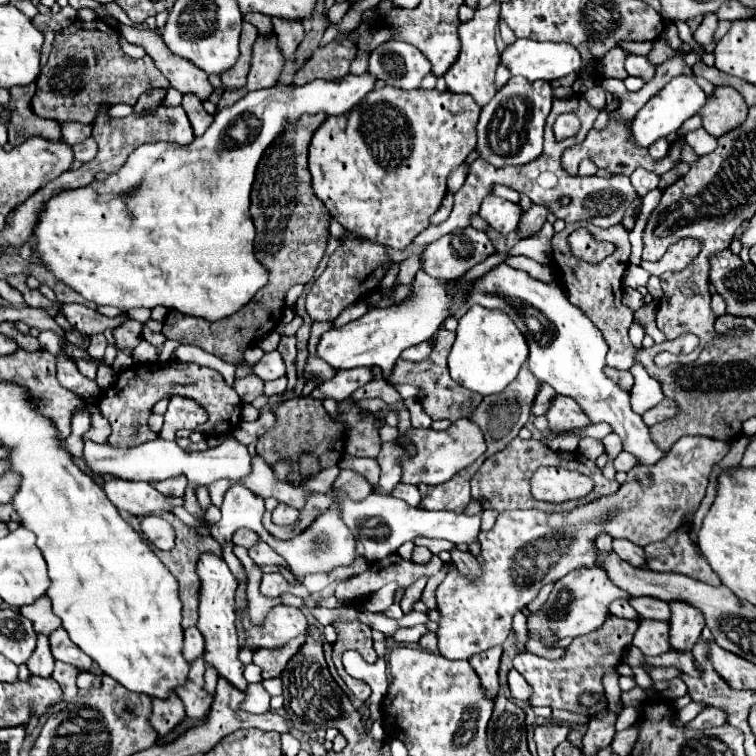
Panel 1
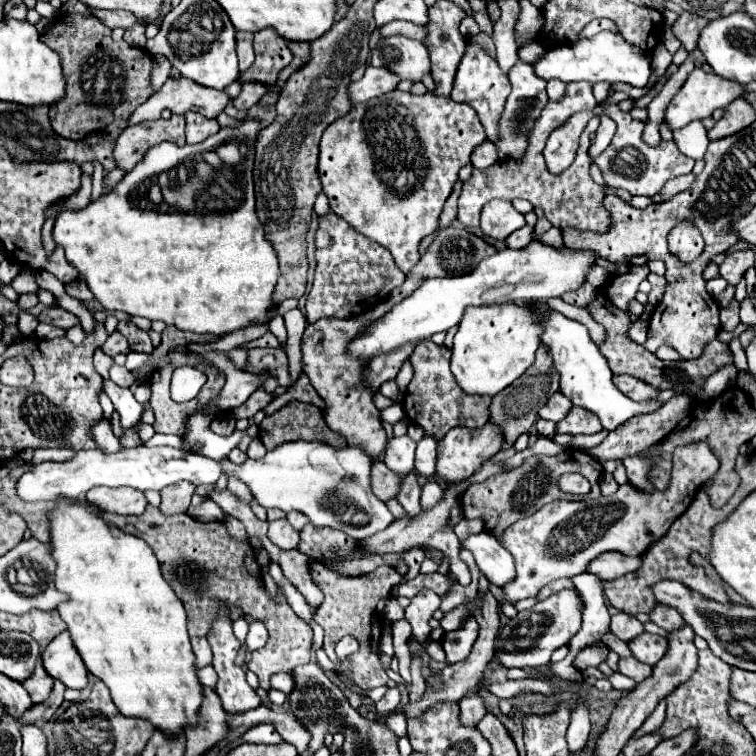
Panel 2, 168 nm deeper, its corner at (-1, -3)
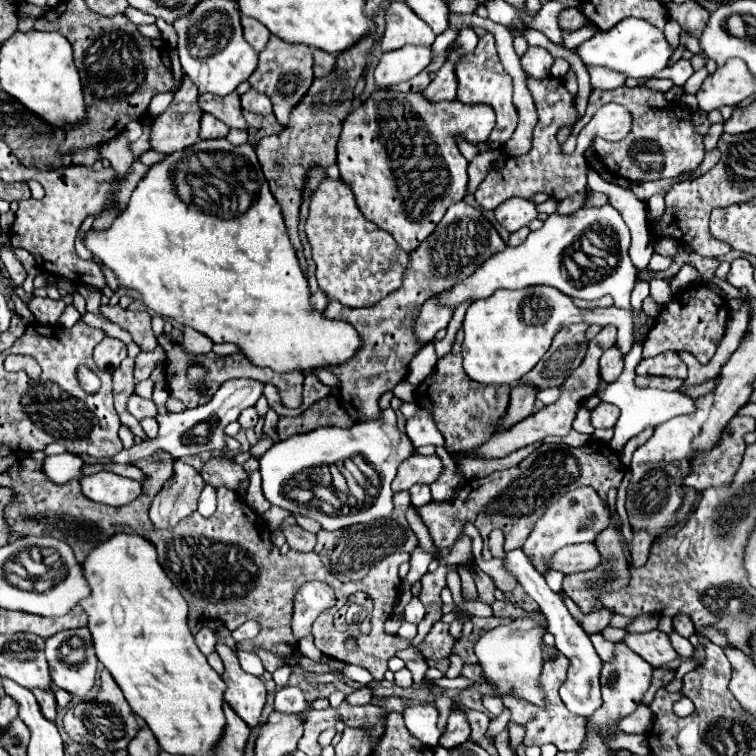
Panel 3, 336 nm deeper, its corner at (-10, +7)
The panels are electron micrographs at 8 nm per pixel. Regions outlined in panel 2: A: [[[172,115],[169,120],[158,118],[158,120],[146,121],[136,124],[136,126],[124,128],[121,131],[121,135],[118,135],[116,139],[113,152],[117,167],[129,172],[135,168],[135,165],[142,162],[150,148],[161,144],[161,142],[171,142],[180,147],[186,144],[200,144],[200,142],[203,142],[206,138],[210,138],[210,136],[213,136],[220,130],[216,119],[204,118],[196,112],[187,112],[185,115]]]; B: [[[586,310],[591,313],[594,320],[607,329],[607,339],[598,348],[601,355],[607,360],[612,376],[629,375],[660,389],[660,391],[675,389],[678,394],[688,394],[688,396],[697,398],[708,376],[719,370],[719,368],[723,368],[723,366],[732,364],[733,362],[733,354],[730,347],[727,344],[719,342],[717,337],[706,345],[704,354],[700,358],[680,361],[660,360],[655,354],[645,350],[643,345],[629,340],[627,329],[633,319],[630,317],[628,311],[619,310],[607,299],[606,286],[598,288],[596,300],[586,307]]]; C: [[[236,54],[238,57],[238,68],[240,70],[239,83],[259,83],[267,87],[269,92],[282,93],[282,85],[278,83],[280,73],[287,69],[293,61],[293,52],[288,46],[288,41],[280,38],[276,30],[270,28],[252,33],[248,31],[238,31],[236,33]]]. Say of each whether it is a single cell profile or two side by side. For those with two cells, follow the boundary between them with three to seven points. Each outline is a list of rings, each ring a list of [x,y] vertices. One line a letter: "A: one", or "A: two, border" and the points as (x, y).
A: two, border (185, 115), (184, 134), (186, 143)
B: one
C: two, border (254, 33), (254, 60), (240, 73)

